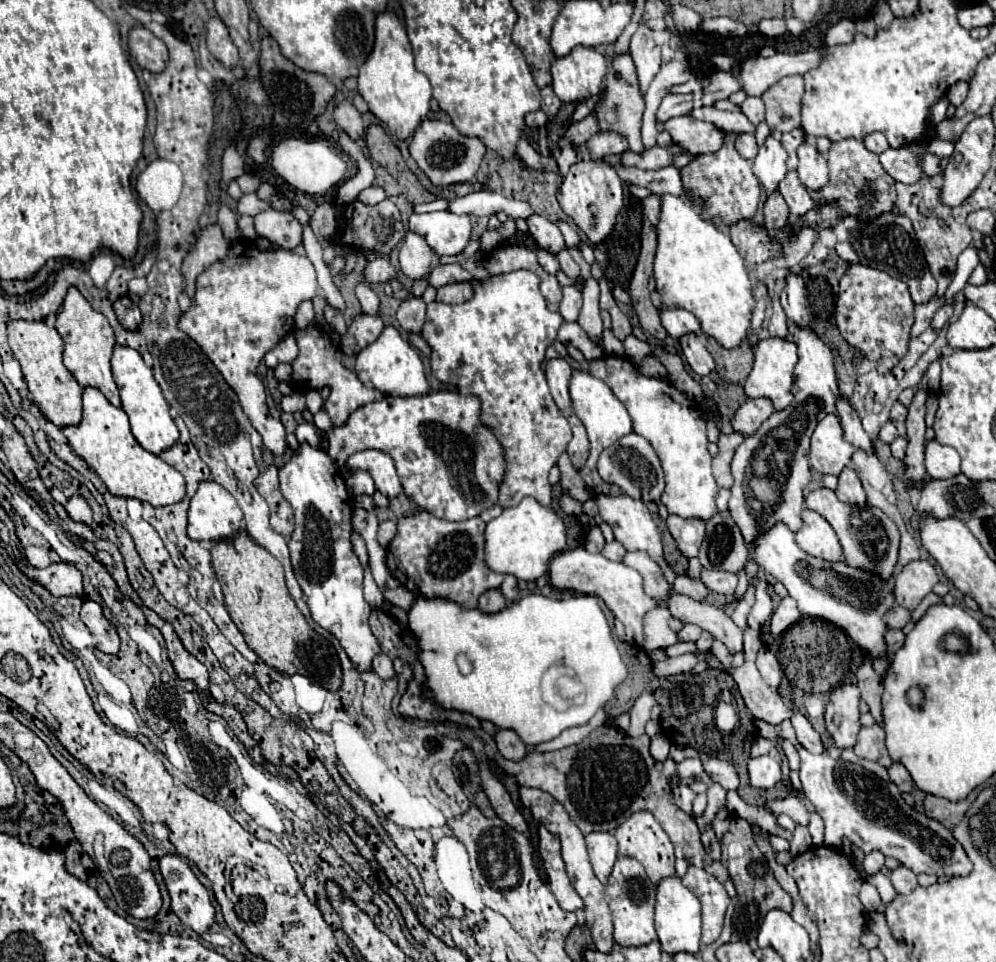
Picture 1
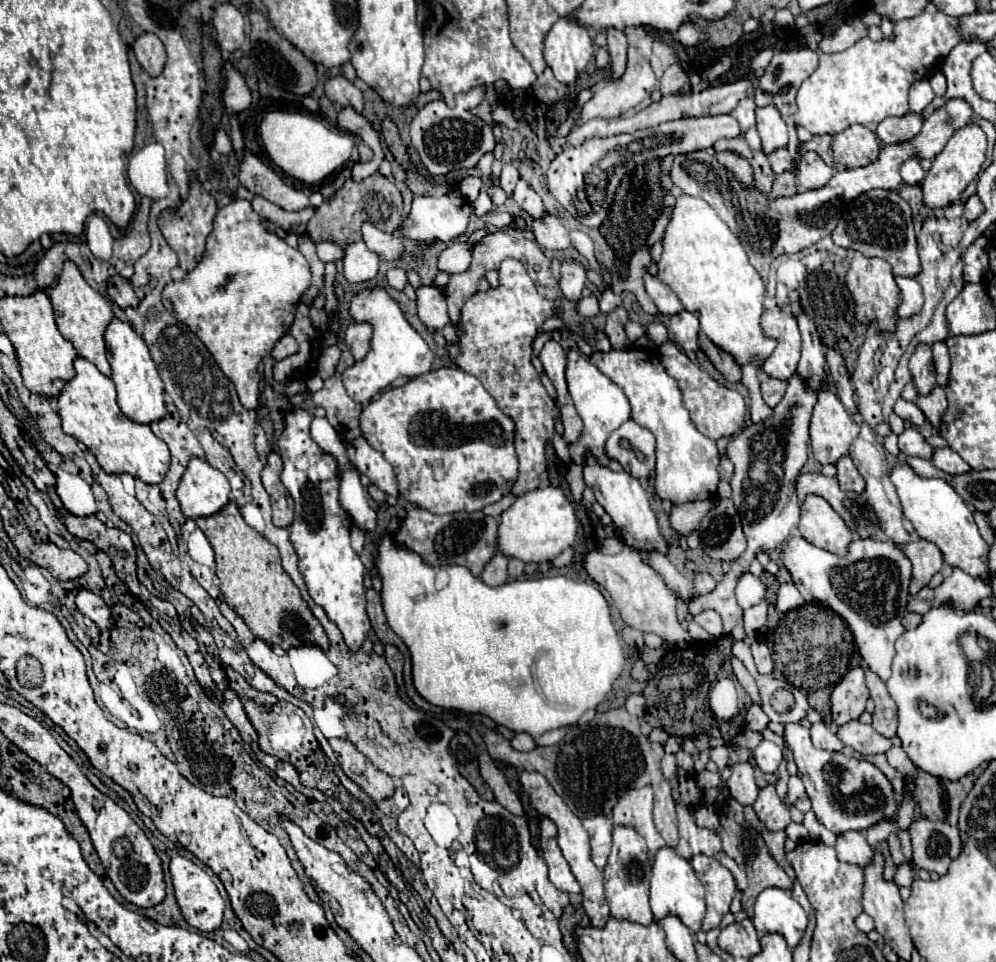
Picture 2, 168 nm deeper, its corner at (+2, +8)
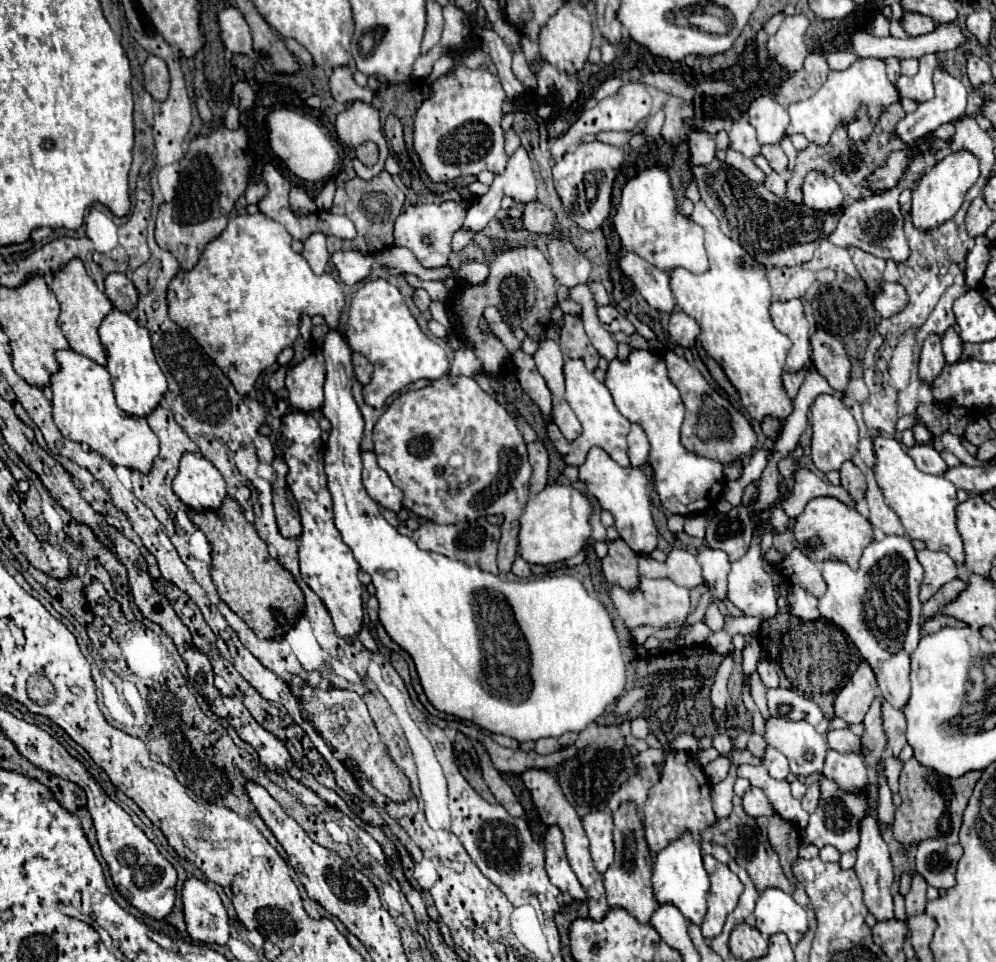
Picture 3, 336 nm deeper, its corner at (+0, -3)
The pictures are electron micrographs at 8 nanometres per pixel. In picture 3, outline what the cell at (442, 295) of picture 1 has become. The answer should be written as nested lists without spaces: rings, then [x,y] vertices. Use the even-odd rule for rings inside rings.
[[[523,246],[523,248],[513,248],[507,250],[505,254],[497,256],[491,266],[491,274],[487,282],[479,286],[467,286],[461,296],[459,296],[459,318],[463,326],[463,334],[473,342],[477,356],[483,360],[485,372],[487,374],[497,374],[501,372],[503,364],[509,360],[509,350],[503,346],[503,342],[487,334],[479,328],[479,320],[483,316],[483,310],[487,306],[495,306],[501,310],[501,316],[507,320],[507,326],[523,328],[525,334],[531,340],[541,340],[545,338],[545,330],[551,322],[551,308],[557,304],[557,286],[555,286],[555,276],[551,274],[551,264],[543,256],[541,250],[535,246]]]

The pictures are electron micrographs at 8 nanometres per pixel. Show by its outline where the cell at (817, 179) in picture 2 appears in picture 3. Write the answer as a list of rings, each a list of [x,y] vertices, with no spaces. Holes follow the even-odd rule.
[[[809,172],[803,182],[803,204],[811,210],[837,214],[845,206],[845,194],[835,180],[821,172]]]

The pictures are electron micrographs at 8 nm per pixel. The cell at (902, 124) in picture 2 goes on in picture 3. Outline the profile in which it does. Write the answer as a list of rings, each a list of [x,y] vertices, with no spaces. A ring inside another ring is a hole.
[[[935,68],[933,74],[935,98],[921,102],[919,108],[907,114],[897,124],[897,136],[905,142],[913,142],[919,136],[927,136],[945,122],[955,122],[965,114],[967,106],[967,88],[959,78],[953,78],[941,68]]]

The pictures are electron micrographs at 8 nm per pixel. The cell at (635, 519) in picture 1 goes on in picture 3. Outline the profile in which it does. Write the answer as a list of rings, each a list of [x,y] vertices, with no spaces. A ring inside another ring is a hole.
[[[595,446],[589,450],[587,460],[579,466],[579,480],[585,482],[589,492],[599,500],[599,504],[613,514],[615,528],[631,550],[635,550],[641,556],[649,556],[657,548],[657,528],[651,516],[647,478],[641,468],[623,468],[603,448]]]

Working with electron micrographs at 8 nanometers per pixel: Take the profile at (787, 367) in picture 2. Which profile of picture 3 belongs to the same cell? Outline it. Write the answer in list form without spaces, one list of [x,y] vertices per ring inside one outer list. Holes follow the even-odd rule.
[[[799,298],[781,302],[771,302],[771,318],[773,324],[791,338],[793,346],[787,354],[787,370],[795,372],[795,368],[803,368],[803,364],[811,362],[809,356],[809,322],[803,312],[803,302]]]

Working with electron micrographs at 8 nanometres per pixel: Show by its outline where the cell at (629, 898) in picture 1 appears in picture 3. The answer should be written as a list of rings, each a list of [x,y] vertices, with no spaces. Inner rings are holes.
[[[623,802],[615,812],[615,830],[613,830],[613,842],[615,842],[615,862],[607,868],[603,874],[603,884],[607,892],[607,902],[609,906],[621,906],[627,908],[639,922],[647,924],[651,918],[651,912],[659,906],[653,894],[653,884],[651,884],[651,872],[653,872],[653,858],[649,854],[645,836],[643,836],[643,824],[637,812],[635,802]]]

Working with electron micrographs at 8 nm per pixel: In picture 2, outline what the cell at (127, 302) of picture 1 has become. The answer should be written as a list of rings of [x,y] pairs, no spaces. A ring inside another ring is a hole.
[[[115,275],[115,277],[111,277],[111,279],[107,281],[107,295],[109,295],[111,301],[113,301],[115,305],[119,305],[121,309],[127,309],[127,307],[137,309],[137,305],[139,305],[139,299],[137,299],[137,295],[135,295],[135,291],[133,291],[131,281],[129,281],[129,279],[123,279],[123,277],[119,277],[119,275]]]

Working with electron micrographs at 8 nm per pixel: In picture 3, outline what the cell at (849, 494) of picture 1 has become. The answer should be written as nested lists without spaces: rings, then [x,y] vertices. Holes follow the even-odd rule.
[[[845,462],[839,472],[841,472],[841,486],[851,494],[851,498],[855,502],[859,502],[865,496],[865,490],[867,490],[863,472],[853,462]]]

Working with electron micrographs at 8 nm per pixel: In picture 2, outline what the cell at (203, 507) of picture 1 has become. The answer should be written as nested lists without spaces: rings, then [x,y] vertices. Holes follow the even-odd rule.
[[[193,457],[181,477],[177,499],[185,517],[199,519],[219,513],[229,503],[229,493],[227,477],[205,459]]]

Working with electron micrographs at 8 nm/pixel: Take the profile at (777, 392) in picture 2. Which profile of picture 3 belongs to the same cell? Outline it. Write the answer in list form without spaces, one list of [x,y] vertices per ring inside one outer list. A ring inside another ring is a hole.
[[[801,368],[797,372],[785,372],[783,374],[783,384],[785,384],[785,390],[787,390],[787,394],[789,394],[791,400],[797,396],[797,392],[799,392],[799,388],[801,388],[807,372],[809,372],[809,368]]]

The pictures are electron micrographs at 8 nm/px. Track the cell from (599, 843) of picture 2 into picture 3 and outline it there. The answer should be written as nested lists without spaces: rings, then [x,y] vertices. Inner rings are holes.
[[[591,812],[583,818],[583,828],[589,838],[591,858],[599,874],[603,874],[613,860],[613,818],[609,812]]]

